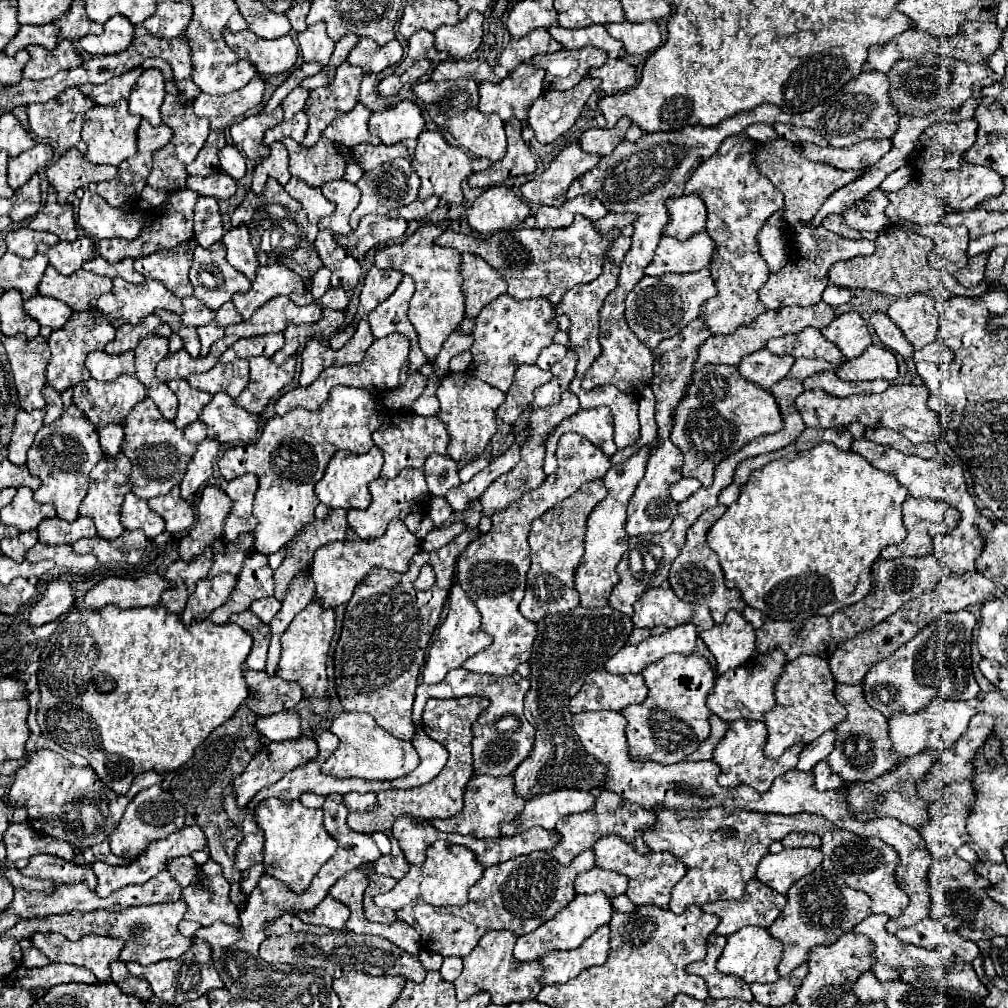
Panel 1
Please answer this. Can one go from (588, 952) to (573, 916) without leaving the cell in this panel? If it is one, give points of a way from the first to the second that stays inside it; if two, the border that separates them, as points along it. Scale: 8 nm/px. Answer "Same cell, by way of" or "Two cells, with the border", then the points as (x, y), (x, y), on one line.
Two cells, with the border (540, 960), (541, 957), (553, 951), (577, 949), (599, 927), (609, 924)

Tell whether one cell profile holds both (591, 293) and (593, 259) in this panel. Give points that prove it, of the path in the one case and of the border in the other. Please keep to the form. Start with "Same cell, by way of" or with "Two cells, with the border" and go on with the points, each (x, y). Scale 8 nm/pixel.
Two cells, with the border (564, 297), (569, 289), (573, 289), (573, 287), (580, 284), (592, 283), (601, 275), (606, 254), (610, 251), (610, 246), (615, 242)

